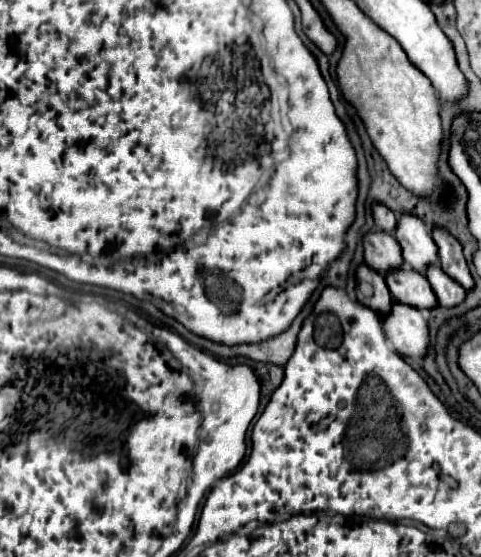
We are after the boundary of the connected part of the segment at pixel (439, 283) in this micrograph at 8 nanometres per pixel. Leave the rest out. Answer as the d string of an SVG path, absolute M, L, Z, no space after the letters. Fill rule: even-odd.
M439 264L427 266L425 276L427 276L427 280L429 280L429 284L431 284L441 306L451 308L451 306L457 306L457 304L463 302L465 288L459 286L459 282L455 282L453 278L449 278Z

